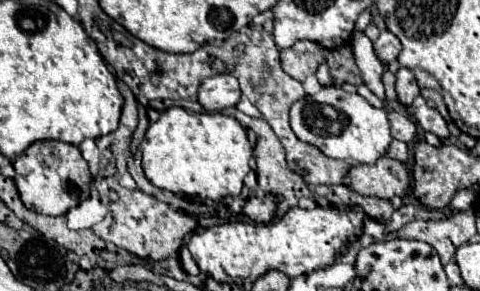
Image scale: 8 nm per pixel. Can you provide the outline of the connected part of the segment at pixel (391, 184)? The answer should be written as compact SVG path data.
M381 156L373 166L353 166L349 170L349 188L355 190L357 194L363 194L363 196L377 196L377 198L385 198L385 200L391 200L393 196L403 196L409 188L409 172L407 168L403 166L403 162L399 160L393 160L389 156Z

